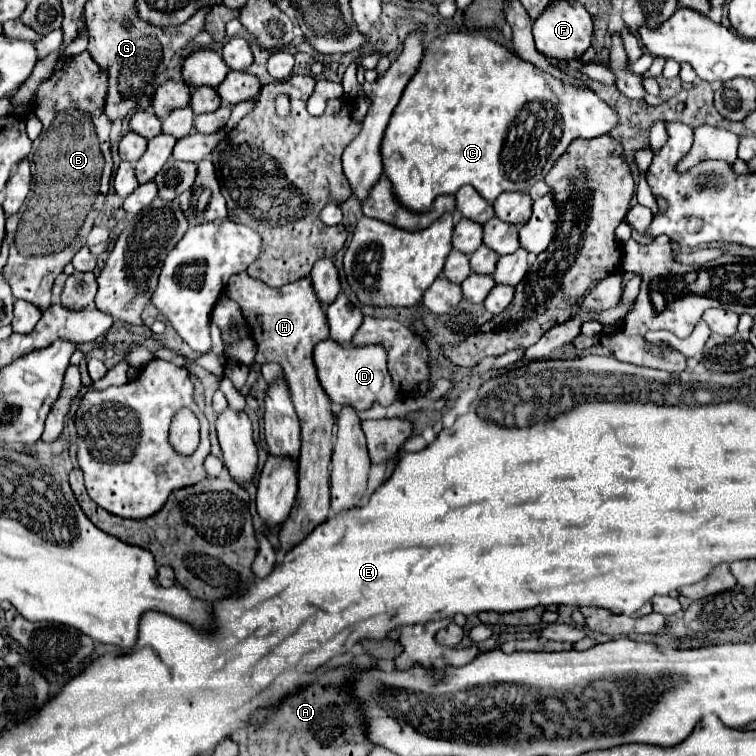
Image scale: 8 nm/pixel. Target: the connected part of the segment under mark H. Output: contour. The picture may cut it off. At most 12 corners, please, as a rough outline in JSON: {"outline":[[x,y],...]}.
{"outline":[[246,272],[228,292],[286,370],[302,426],[290,548],[330,516],[332,404],[312,350],[328,338],[308,278],[270,288]]}

